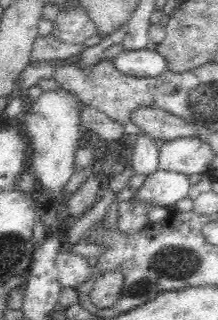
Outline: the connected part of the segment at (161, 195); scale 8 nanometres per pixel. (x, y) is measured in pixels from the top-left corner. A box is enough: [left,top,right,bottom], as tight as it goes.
[131,169,190,208]

